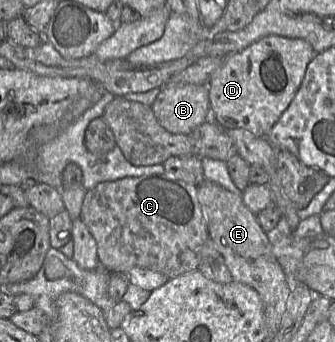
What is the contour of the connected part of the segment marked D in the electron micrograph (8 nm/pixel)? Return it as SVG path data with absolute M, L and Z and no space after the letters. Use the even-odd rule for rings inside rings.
M278 35L263 37L225 59L208 83L210 114L223 129L243 129L257 137L267 137L272 126L291 103L304 78L307 65L315 56L312 46L300 38Z

